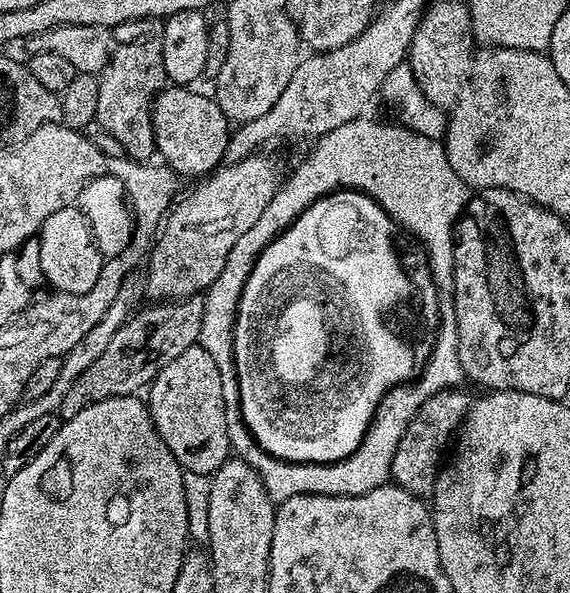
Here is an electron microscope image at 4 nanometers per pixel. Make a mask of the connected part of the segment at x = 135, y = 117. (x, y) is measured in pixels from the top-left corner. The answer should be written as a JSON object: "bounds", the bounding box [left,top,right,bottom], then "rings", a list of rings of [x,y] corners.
{"bounds":[96,17,167,163],"rings":[[[144,17],[143,19],[131,19],[122,25],[114,25],[113,50],[109,56],[107,67],[97,77],[99,83],[99,111],[96,124],[104,132],[111,134],[112,138],[120,142],[125,156],[142,163],[154,156],[157,148],[157,140],[153,134],[153,100],[158,93],[166,88],[167,78],[163,67],[163,31],[165,22],[159,17]]]}

